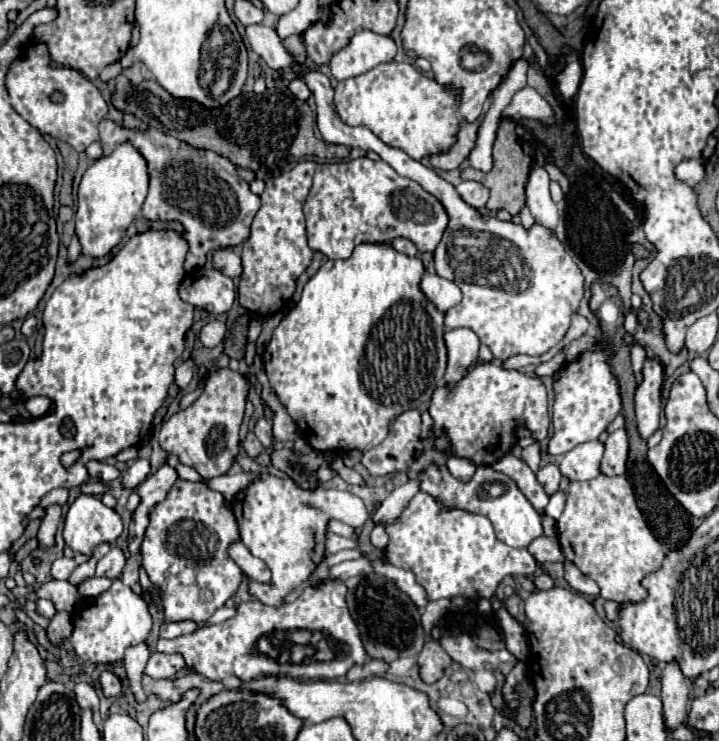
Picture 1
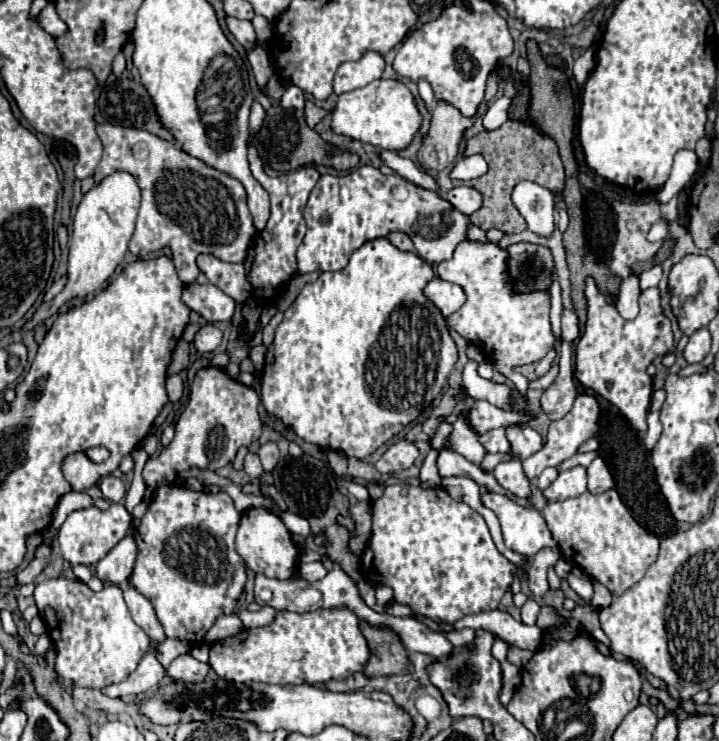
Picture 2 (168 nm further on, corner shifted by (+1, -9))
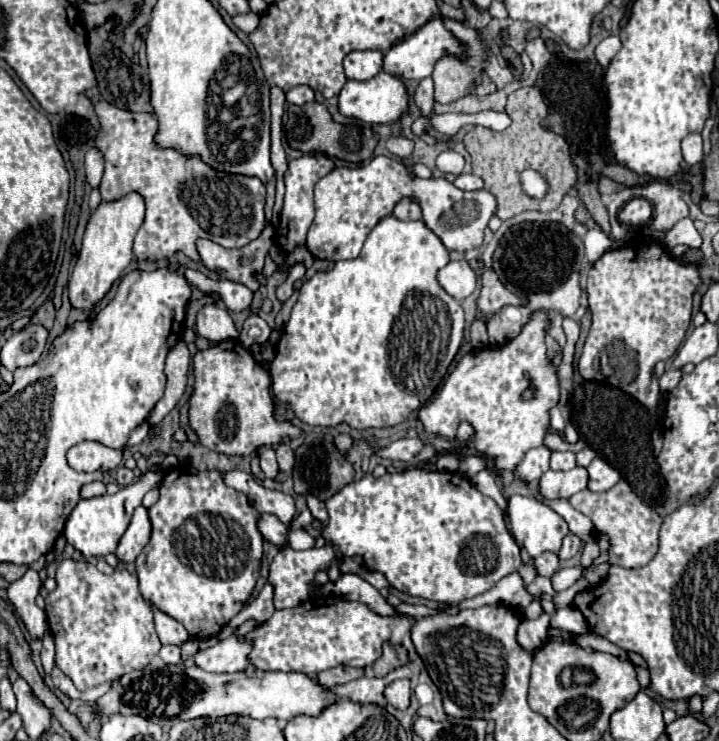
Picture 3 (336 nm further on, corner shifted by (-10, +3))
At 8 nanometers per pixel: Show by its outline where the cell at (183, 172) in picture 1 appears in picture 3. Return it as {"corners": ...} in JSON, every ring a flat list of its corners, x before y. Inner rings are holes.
{"corners":[[105,100,95,104,99,130,95,148,101,150,105,174,99,186,105,202,119,200,129,192,137,192,145,200,145,220,135,236,133,254,137,260,163,260,175,252,199,260,195,240,209,238,225,248,241,248,255,240,265,220,265,184,259,178,223,174,209,168,197,156,183,156,175,150,157,148,153,136,157,120,153,114,121,110]]}

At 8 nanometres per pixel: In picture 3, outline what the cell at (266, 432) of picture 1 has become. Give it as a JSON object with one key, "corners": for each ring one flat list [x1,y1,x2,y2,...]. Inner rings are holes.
{"corners":[[279,444,275,452,277,452,279,468,281,468,283,472,289,472,289,470,293,468,293,464,295,464,295,454,293,454,291,446,289,446,289,444]]}

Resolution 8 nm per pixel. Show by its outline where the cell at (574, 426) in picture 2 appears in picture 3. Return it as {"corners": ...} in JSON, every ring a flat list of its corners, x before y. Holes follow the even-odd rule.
{"corners":[[545,446,539,448,531,448,525,458,515,466,515,480,519,482,535,482,541,478,543,472,549,470,549,456,551,452]]}

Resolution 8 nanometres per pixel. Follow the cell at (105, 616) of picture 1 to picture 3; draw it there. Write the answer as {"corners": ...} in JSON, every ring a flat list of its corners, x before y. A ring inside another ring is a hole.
{"corners":[[63,560,57,568,55,580,57,588,45,598,47,624,55,640,55,666,65,672,79,690,115,680,133,670,141,670,151,662,153,656,157,656,157,652,161,650,161,642,153,626,151,606,139,592,137,576,133,576,125,568,115,568,115,572,107,576,87,560]]}

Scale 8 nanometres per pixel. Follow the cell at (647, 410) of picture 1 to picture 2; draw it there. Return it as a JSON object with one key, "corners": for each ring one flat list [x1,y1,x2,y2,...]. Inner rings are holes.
{"corners":[[592,278,586,280,586,298,588,322,584,336,576,346,576,378,582,386,592,388,602,398,618,406,628,422,640,434,646,434,646,416,650,412,654,392,652,376,648,376,646,368,656,356,664,356,674,348,670,320,662,316,658,290,648,288,640,294,640,314,632,322,618,314,612,298,600,294]]}

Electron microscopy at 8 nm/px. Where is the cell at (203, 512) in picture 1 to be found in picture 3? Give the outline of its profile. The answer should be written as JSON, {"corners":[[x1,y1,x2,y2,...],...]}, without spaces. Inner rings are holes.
{"corners":[[177,466,163,476,161,498,149,508,153,534,135,560,135,570,143,598,157,610,181,622,193,640,207,640,245,606,261,572,263,536,257,528,259,512,253,512,247,496,223,482,221,470,199,472,193,466]]}

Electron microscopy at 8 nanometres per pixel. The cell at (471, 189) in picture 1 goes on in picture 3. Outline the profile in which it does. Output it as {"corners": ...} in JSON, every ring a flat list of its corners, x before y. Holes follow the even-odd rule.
{"corners":[[461,174,453,184,459,190,481,190,483,188,483,180,475,174]]}

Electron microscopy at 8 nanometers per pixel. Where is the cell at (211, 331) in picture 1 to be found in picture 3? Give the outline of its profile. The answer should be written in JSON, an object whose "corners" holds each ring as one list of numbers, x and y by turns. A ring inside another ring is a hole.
{"corners":[[205,304,197,312,197,334,211,342,221,342,227,338,237,338,239,332,225,308,217,308,217,304]]}

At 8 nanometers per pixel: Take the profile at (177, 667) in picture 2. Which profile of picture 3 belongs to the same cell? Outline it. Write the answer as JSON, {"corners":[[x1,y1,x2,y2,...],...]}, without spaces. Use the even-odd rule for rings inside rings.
{"corners":[[229,636,225,640,219,640,215,646,197,652,195,664,207,672,241,672,245,670,251,654,251,640,245,640,241,636]]}

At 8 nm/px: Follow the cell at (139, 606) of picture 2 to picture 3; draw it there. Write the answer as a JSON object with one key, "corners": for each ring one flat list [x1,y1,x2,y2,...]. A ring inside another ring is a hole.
{"corners":[[153,608,153,614,155,614,155,628,157,628,161,644,175,644,181,648,189,640,189,634,183,628,183,624,179,624,171,616,167,616,155,608]]}

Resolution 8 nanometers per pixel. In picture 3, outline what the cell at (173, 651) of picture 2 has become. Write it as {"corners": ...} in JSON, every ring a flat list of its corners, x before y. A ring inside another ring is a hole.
{"corners":[[163,646,159,656,161,656,161,660,165,664,179,664,181,662,181,648,177,648,177,646]]}

